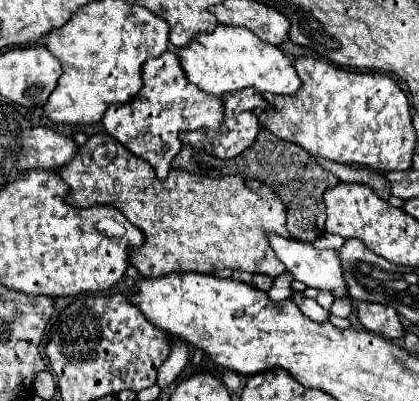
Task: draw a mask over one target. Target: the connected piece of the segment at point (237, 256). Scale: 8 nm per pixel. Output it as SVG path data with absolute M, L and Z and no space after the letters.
M106 135L90 137L86 145L78 149L74 159L56 171L62 177L62 181L70 187L70 193L66 195L68 205L74 207L90 207L96 203L114 205L132 225L136 225L144 233L144 245L130 249L130 263L138 269L138 273L144 279L158 279L170 273L216 273L220 269L242 269L272 277L278 277L280 273L286 271L286 267L282 267L282 261L278 261L278 257L274 255L272 247L268 247L270 243L266 239L266 231L288 235L284 207L268 187L262 187L258 181L242 179L240 175L212 179L188 173L186 169L170 169L168 177L160 181L154 175L154 169L144 159L132 155L118 141L114 141L116 147L114 159L106 167L100 167L94 163L92 153L104 141Z

